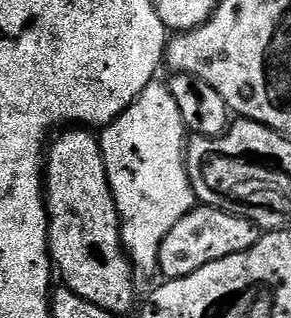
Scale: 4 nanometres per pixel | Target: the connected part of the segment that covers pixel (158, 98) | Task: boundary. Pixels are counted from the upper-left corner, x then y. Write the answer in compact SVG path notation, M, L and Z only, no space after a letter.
M154 80L99 135L108 183L120 213L120 238L135 269L156 274L162 240L197 205L186 161L182 113L163 81Z

